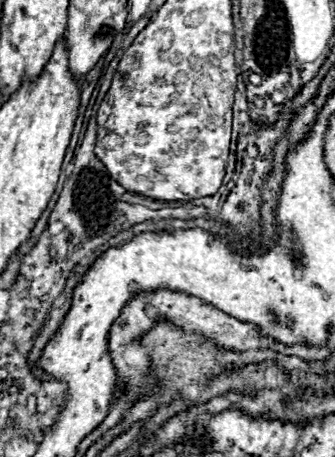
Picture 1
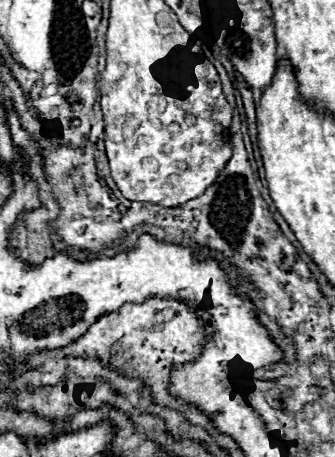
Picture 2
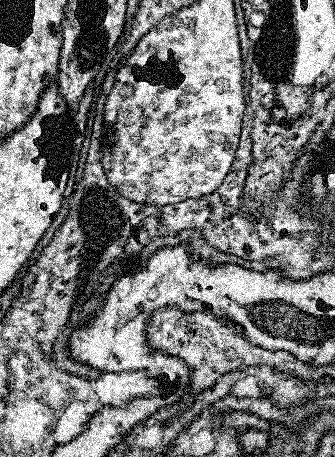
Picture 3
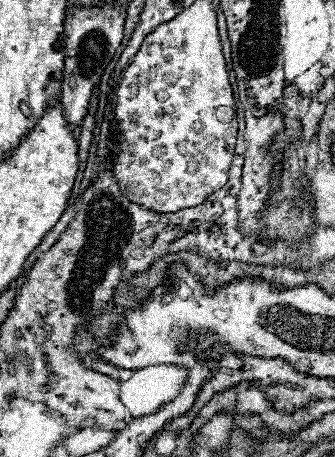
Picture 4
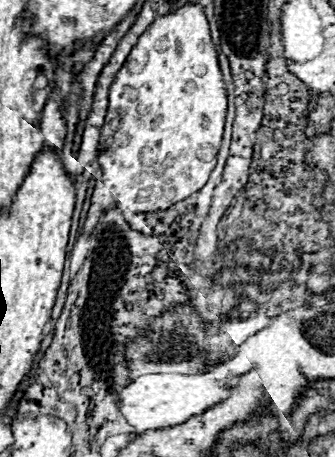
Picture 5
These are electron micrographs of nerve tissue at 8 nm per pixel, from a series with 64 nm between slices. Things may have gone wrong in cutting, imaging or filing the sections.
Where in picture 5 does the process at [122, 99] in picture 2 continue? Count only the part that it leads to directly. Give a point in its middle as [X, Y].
[167, 113]

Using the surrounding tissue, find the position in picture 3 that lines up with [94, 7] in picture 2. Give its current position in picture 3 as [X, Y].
[253, 16]

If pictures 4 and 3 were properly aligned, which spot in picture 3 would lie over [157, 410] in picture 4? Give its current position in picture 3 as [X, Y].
[144, 411]

